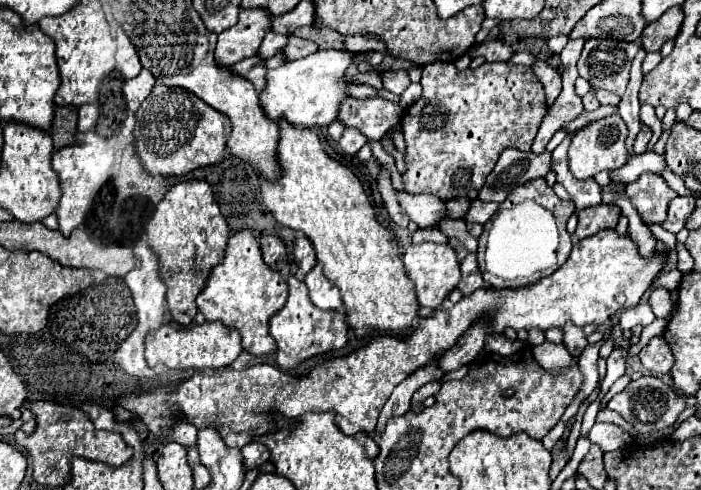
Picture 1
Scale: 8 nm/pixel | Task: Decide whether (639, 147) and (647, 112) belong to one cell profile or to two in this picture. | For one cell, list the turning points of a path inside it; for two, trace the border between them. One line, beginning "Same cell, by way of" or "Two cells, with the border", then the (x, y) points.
Two cells, with the border (643, 124), (647, 125), (647, 127), (650, 127), (650, 129), (652, 129), (653, 132), (652, 138), (647, 146), (647, 152)

